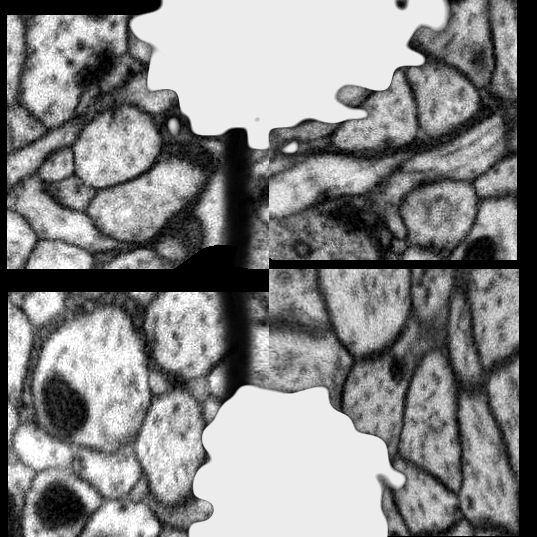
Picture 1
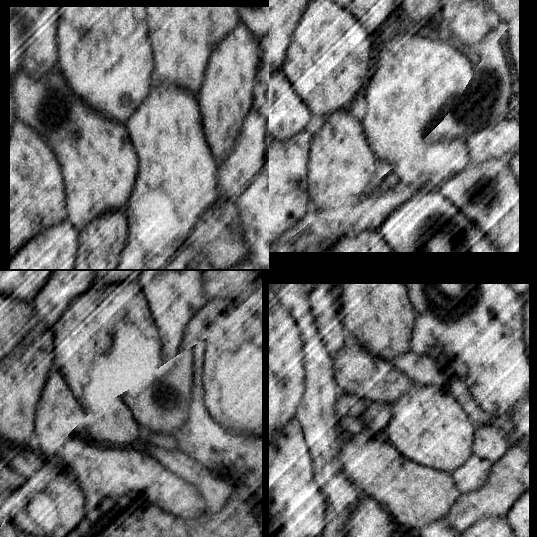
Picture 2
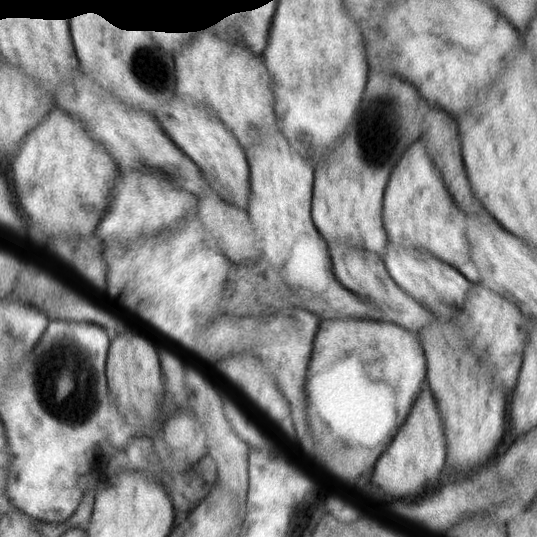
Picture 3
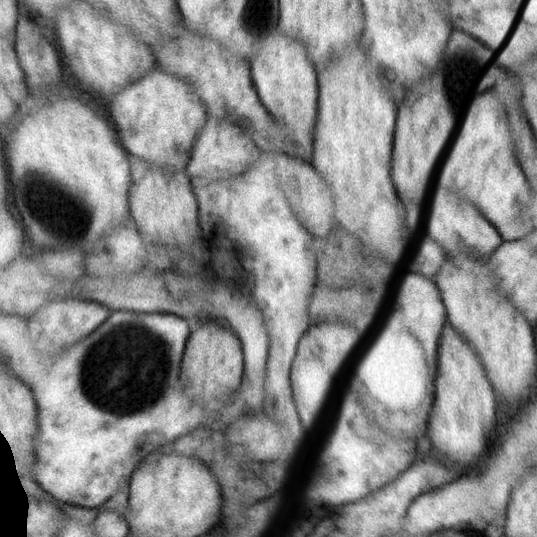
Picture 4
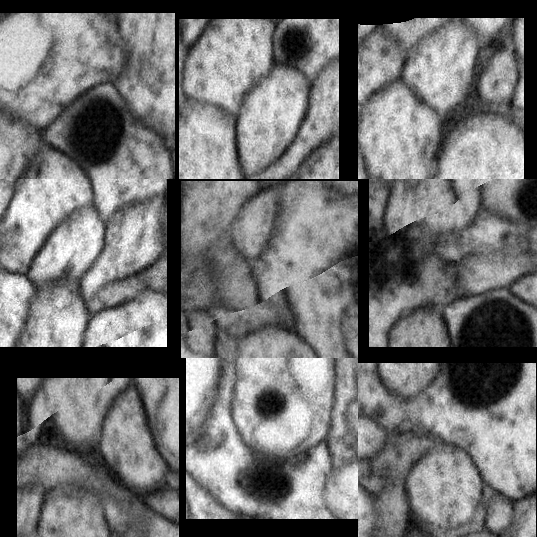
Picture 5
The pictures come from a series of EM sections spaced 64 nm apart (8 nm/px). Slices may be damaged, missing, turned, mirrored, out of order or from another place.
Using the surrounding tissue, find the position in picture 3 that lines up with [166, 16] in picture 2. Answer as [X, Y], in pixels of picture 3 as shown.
[246, 82]

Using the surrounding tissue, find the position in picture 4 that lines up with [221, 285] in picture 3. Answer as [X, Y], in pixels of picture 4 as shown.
[303, 255]

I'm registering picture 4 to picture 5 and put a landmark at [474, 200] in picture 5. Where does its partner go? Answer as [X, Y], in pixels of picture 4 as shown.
[133, 205]

